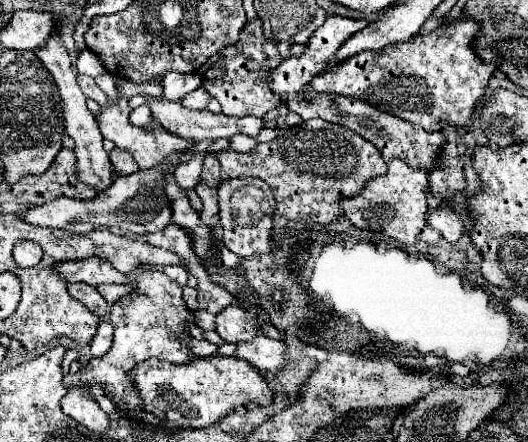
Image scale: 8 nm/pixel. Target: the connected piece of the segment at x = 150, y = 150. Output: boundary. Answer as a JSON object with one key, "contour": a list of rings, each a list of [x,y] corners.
{"contour":[[[121,97],[115,105],[111,105],[111,107],[105,109],[105,111],[101,111],[101,115],[99,115],[97,121],[99,121],[101,135],[103,135],[105,139],[113,141],[119,149],[127,149],[127,151],[135,157],[139,169],[153,169],[153,167],[157,167],[157,165],[163,165],[161,161],[169,159],[173,153],[181,153],[181,151],[187,151],[187,149],[189,149],[191,141],[185,141],[185,139],[181,139],[181,137],[177,137],[177,135],[171,135],[171,133],[165,131],[163,127],[159,127],[159,129],[155,129],[155,131],[143,131],[141,127],[133,127],[133,125],[129,123],[129,119],[127,119],[127,117],[129,117],[129,111],[131,111],[129,100],[126,97]]]}

